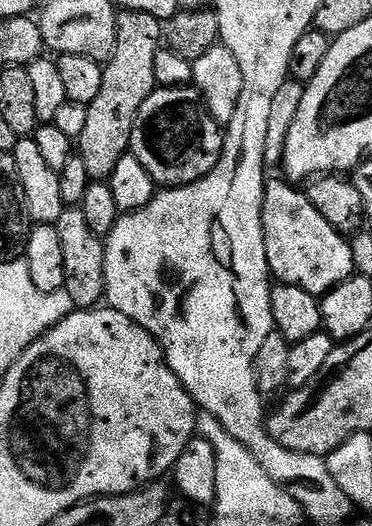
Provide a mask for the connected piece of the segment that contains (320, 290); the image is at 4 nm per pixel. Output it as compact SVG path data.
M269 179L265 183L262 202L269 273L279 283L298 286L319 298L356 272L351 243L345 233L334 230L334 226L314 210L314 202L310 202L307 191L300 189L299 192L295 183L279 179Z

